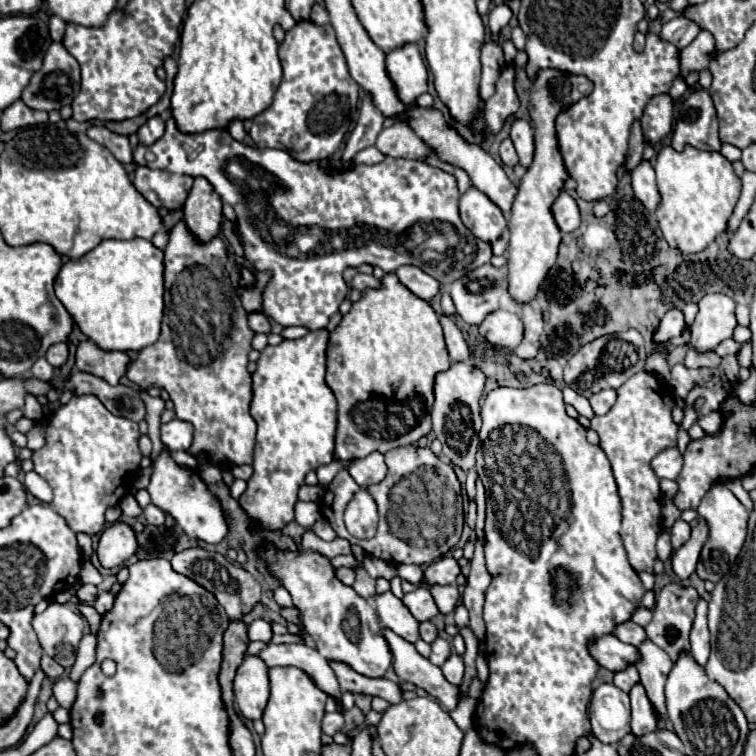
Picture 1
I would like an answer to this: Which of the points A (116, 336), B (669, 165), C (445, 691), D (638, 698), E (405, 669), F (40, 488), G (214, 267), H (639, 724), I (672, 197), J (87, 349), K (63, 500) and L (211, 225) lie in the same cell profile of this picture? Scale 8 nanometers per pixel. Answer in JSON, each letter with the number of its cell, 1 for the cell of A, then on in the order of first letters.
{"A":1,"B":2,"C":3,"D":4,"E":3,"F":5,"G":6,"H":4,"I":2,"J":7,"K":8,"L":9}

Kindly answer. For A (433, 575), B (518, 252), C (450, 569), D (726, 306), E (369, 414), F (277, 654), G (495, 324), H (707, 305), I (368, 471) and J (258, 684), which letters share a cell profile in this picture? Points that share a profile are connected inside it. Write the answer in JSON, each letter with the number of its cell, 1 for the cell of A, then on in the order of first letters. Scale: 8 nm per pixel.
{"A":1,"B":2,"C":1,"D":3,"E":4,"F":5,"G":6,"H":3,"I":7,"J":8}

